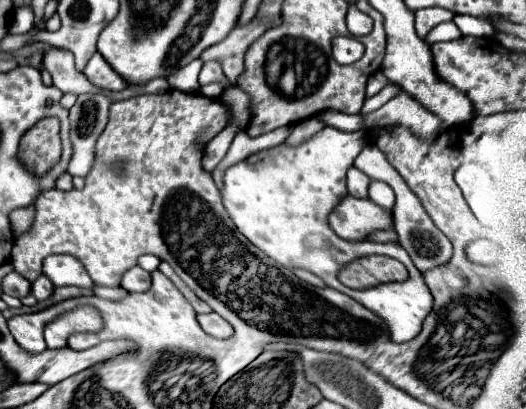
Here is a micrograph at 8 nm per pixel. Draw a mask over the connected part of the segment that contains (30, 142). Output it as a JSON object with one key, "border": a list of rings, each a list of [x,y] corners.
{"border":[[[57,118],[41,120],[21,140],[21,158],[35,174],[51,169],[61,156],[60,123]]]}

